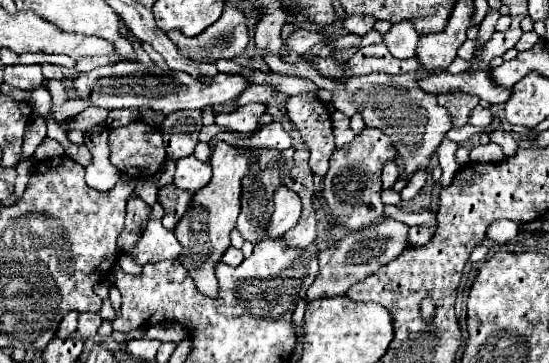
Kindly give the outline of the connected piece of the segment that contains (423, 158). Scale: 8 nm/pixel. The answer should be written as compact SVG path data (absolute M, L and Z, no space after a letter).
M301 59L299 63L299 77L311 79L317 87L331 91L337 111L345 113L347 117L353 117L355 113L361 113L365 127L379 129L385 135L391 137L393 147L397 149L397 157L403 165L403 173L409 179L417 169L429 167L433 153L441 145L443 135L451 129L451 117L445 107L437 103L435 95L429 95L423 91L417 83L421 75L435 75L437 71L411 71L403 75L389 75L389 73L369 73L369 75L355 75L345 81L331 83L329 79L315 73L309 65L309 61Z

